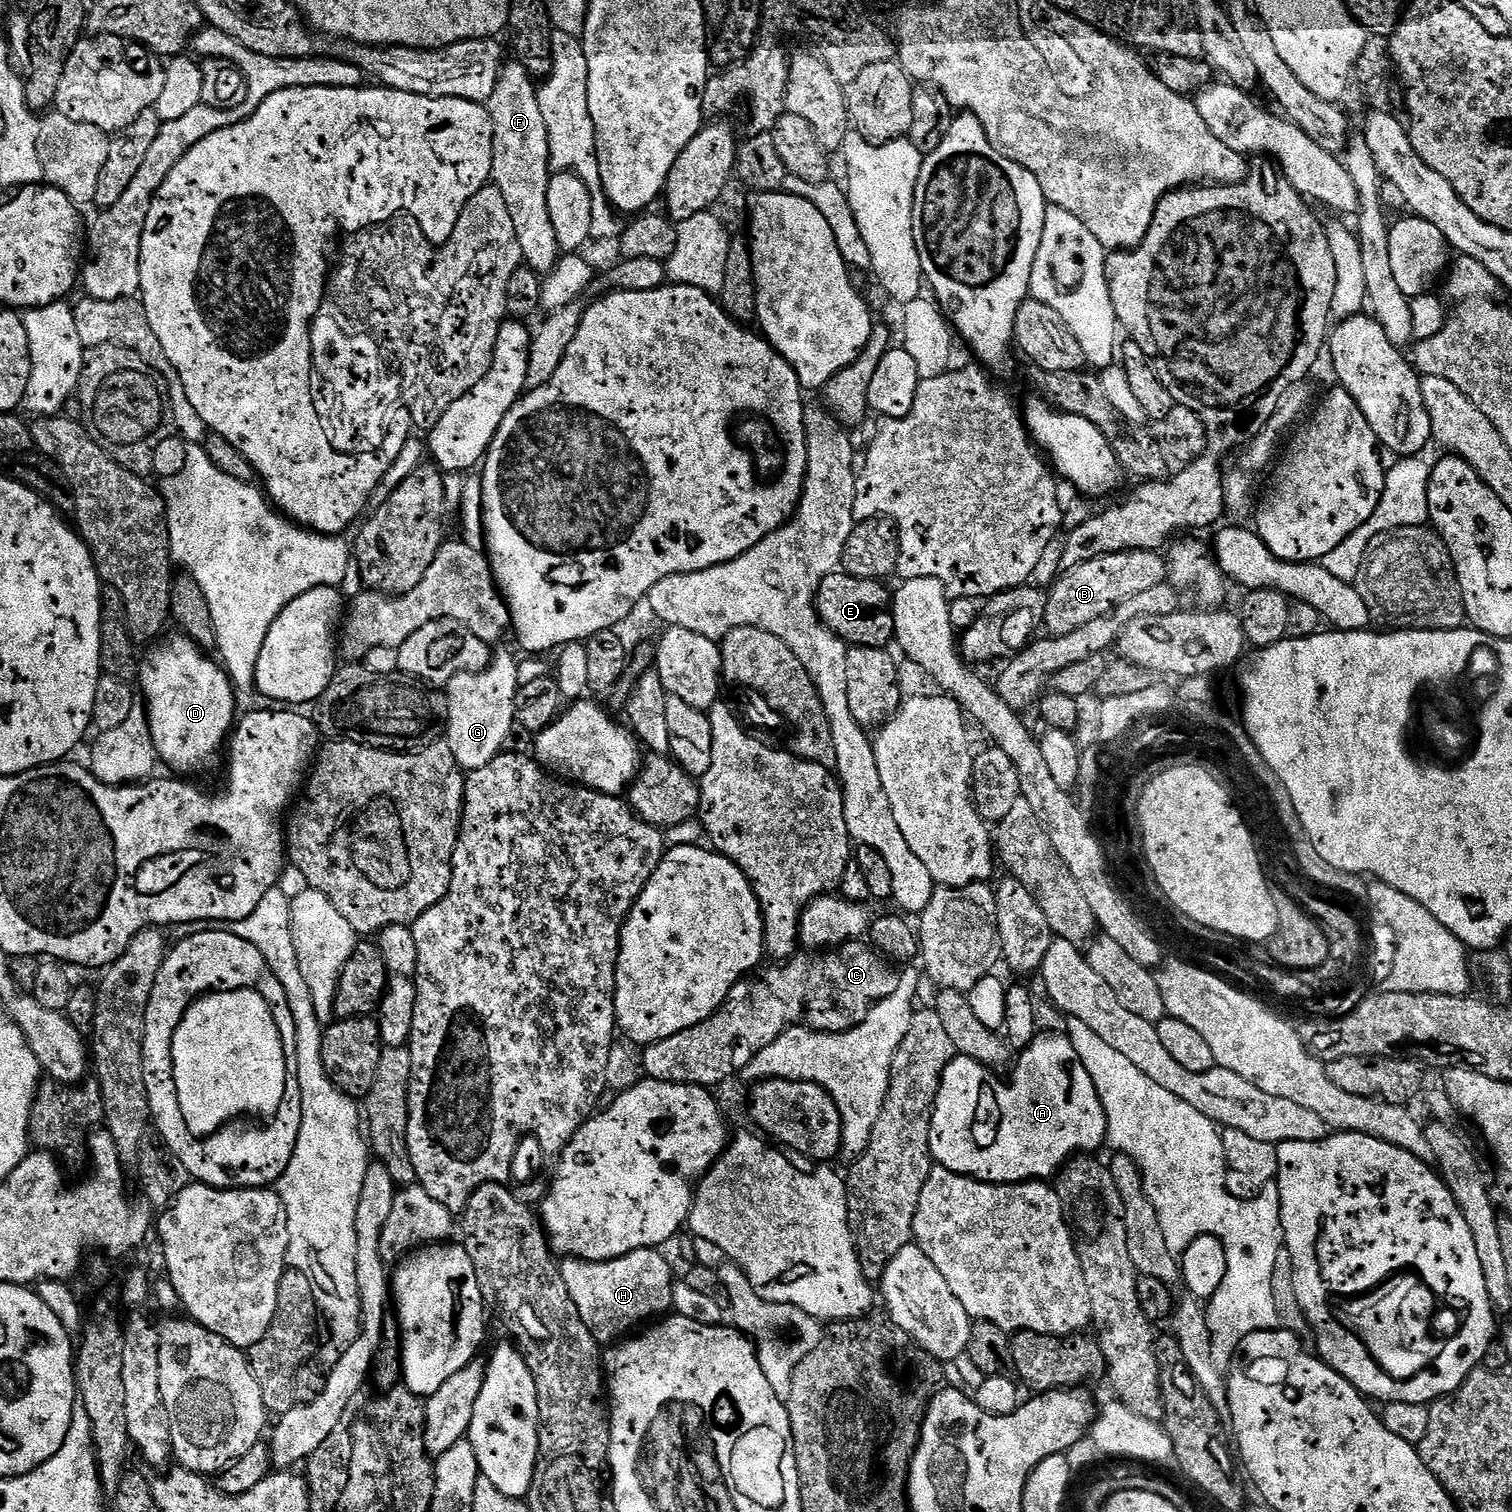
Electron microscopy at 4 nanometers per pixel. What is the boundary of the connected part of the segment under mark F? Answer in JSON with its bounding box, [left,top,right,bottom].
[486,63,562,274]

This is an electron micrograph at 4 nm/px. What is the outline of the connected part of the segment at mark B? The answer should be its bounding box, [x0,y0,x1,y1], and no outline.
[1043,551,1168,636]

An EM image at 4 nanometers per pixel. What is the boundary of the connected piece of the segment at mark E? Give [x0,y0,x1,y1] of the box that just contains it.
[816,570,896,649]

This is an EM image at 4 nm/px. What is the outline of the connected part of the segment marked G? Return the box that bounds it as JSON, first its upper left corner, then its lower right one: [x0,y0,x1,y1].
[446,651,518,773]

